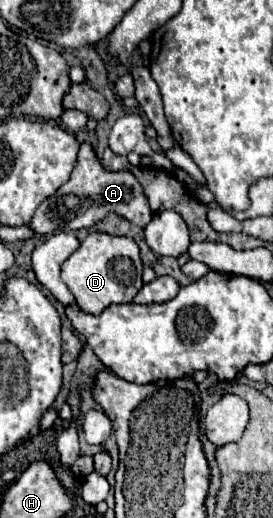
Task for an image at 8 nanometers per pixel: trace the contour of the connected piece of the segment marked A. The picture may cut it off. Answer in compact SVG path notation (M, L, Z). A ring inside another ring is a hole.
M84 142L78 152L78 164L74 168L72 178L54 194L56 204L40 204L30 228L36 230L36 234L48 234L56 228L90 228L96 222L100 222L108 214L118 214L120 218L146 228L146 224L152 220L152 212L146 200L146 194L142 192L142 184L136 180L132 172L110 172L102 166L98 160L94 148ZM90 202L90 204L88 204Z

